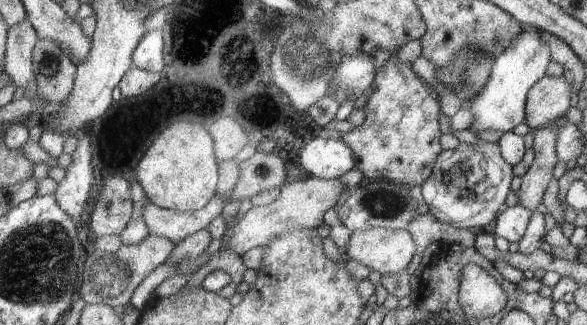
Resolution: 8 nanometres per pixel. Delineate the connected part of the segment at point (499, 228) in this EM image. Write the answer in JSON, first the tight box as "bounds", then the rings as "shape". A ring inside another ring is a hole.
{"bounds":[494,203,534,243],"shape":[[[517,203],[515,206],[506,207],[496,219],[494,232],[497,237],[503,237],[508,242],[519,243],[529,227],[531,216],[534,212]]]}

